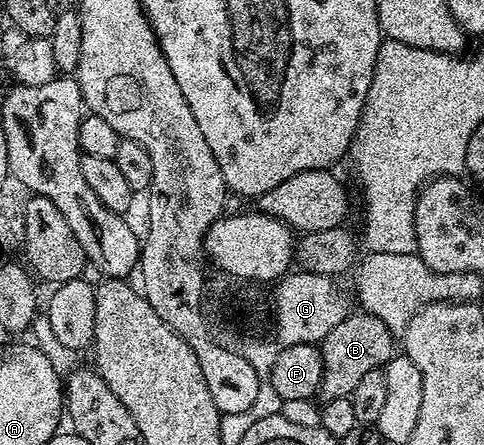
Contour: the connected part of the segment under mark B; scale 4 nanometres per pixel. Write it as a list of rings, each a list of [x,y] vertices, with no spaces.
[[[352,313],[336,329],[332,329],[322,338],[320,344],[322,352],[322,388],[320,395],[323,400],[336,397],[350,398],[352,389],[356,389],[358,382],[372,373],[372,369],[385,367],[386,362],[396,354],[396,335],[380,321],[380,317],[372,317],[365,313]]]

